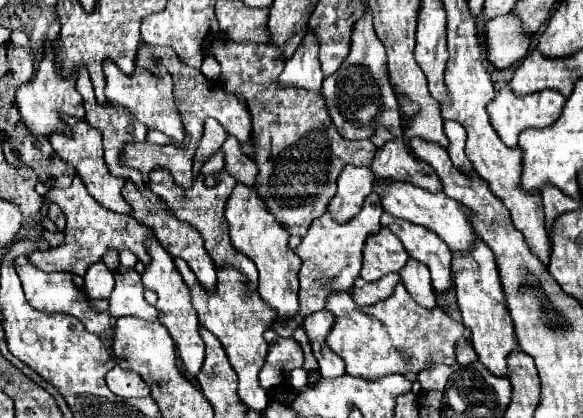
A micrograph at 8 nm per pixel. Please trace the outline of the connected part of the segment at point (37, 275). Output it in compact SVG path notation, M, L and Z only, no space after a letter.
M18 256L16 258L16 272L18 272L18 278L22 282L22 288L24 288L24 294L26 294L26 300L30 302L30 306L34 306L36 310L40 312L62 312L62 314L74 314L88 332L92 334L104 334L108 330L112 330L112 316L108 312L96 312L92 306L90 306L90 298L80 292L74 282L72 282L72 274L70 272L52 272L52 274L46 274L38 268L34 268L30 262L28 262L28 256Z

